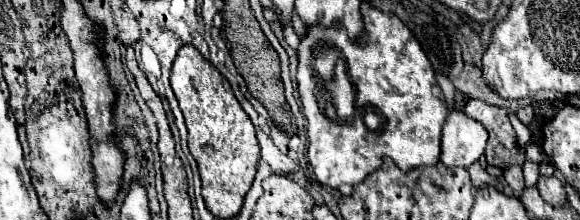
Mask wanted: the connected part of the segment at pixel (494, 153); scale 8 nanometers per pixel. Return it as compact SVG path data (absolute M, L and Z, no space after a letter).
M470 100L464 112L478 120L488 130L488 144L486 144L486 160L490 166L508 168L512 164L524 164L526 154L520 148L516 132L508 120L508 114L500 106L486 104L482 100Z

